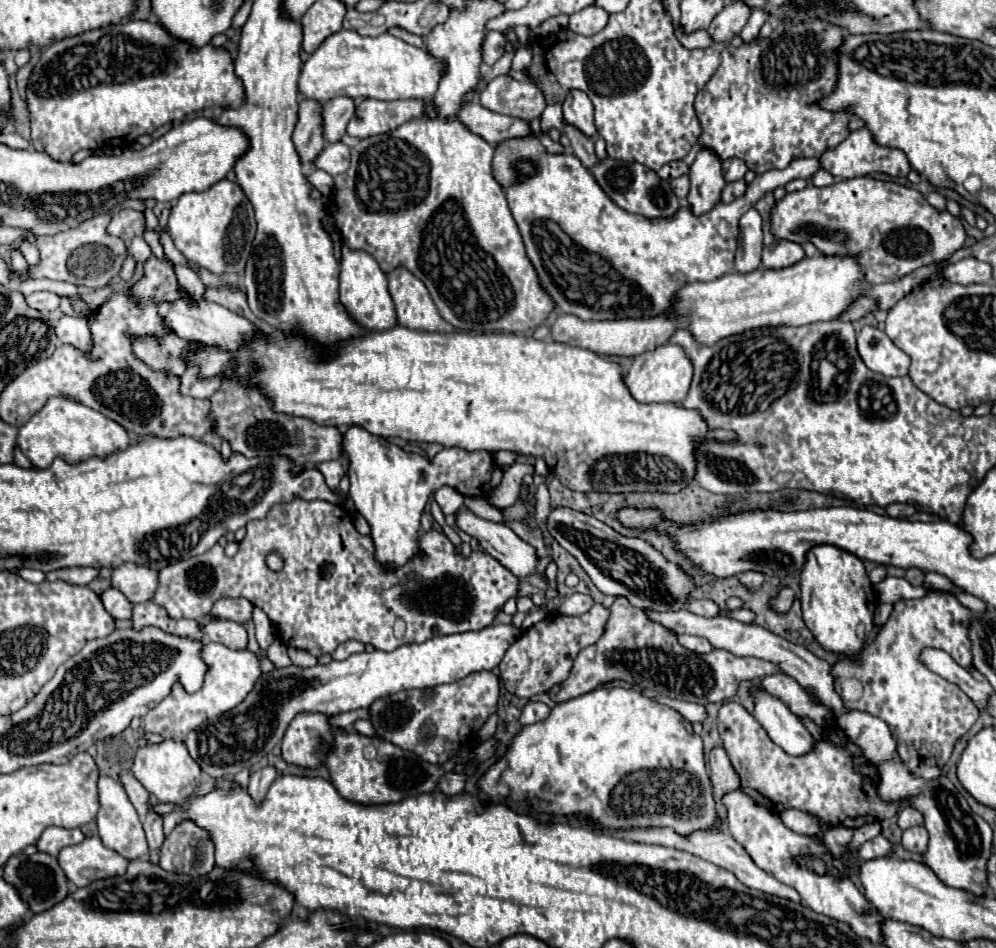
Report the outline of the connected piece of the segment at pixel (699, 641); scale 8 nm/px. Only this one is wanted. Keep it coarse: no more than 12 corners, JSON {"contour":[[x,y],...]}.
{"contour":[[679,636],[679,644],[705,654],[713,646],[701,636]]}

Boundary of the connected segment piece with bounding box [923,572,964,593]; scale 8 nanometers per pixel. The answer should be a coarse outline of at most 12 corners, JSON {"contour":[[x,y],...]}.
{"contour":[[936,572],[925,574],[923,586],[950,592],[964,592]]}

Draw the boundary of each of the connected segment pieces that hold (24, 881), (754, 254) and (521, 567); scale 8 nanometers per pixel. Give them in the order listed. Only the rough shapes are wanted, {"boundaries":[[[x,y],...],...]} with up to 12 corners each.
{"boundaries":[[[11,856],[3,878],[31,912],[67,896],[57,858]],[[749,208],[739,222],[737,272],[761,264],[761,214]],[[467,508],[463,532],[517,578],[537,572],[537,552],[505,524]]]}

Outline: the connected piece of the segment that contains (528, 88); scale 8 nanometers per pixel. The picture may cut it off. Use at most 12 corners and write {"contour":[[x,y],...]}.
{"contour":[[509,74],[491,80],[479,102],[497,114],[541,116],[539,86]]}

